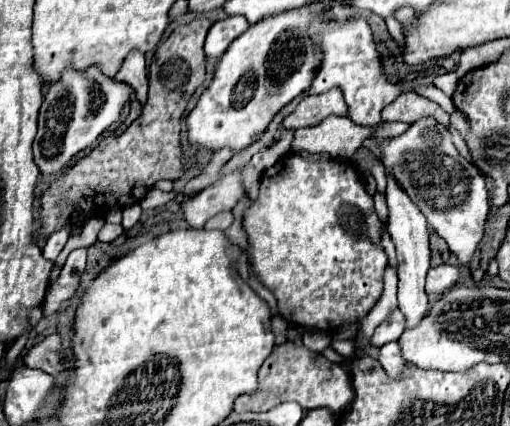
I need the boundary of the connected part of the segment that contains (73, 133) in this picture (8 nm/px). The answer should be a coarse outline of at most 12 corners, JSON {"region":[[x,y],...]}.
{"region":[[67,66],[33,154],[47,178],[119,122],[133,86]]}

